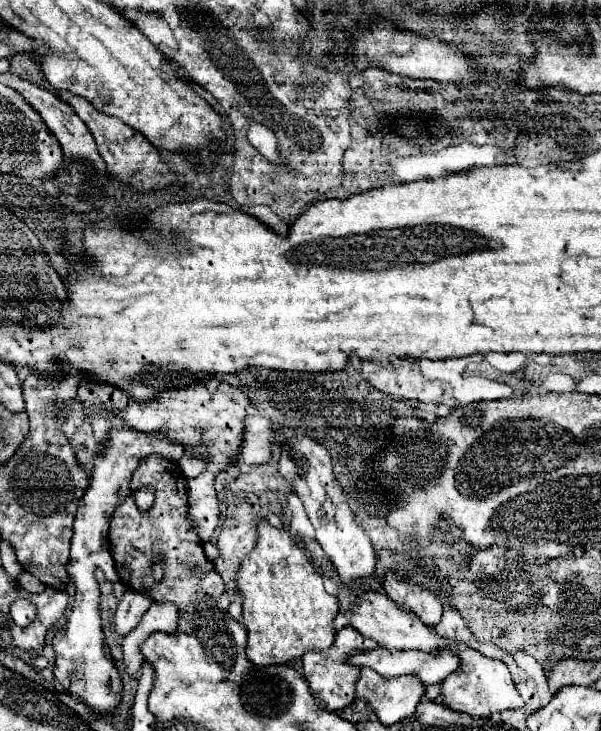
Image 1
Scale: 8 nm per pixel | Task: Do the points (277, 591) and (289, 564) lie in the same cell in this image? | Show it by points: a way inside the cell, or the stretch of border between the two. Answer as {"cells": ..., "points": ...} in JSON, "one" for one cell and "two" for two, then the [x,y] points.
{"cells":"one","points":[[289,580]]}

